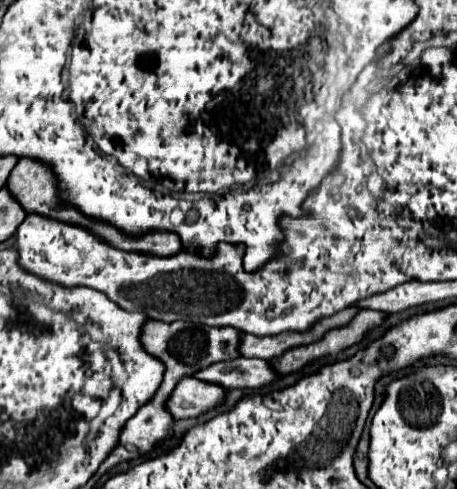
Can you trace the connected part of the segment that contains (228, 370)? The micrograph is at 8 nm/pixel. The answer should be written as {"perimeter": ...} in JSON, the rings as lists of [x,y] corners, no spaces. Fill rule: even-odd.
{"perimeter":[[[237,357],[213,363],[207,369],[197,371],[193,377],[221,385],[223,389],[261,389],[273,383],[279,375],[265,359]]]}

